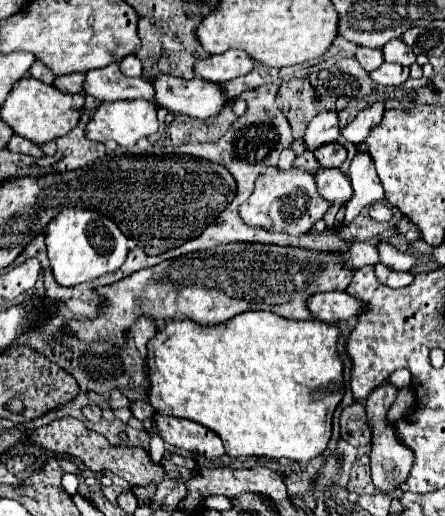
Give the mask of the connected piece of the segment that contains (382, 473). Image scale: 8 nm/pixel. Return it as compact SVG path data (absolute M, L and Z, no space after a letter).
M383 382L381 386L377 386L371 392L371 396L365 402L367 424L371 428L371 454L369 454L371 456L371 478L373 478L373 484L377 486L377 490L385 492L385 494L393 494L395 490L399 490L399 486L407 480L409 470L413 466L413 458L415 458L413 452L397 436L395 424L387 420L387 410L395 402L395 396L397 396L397 388Z

